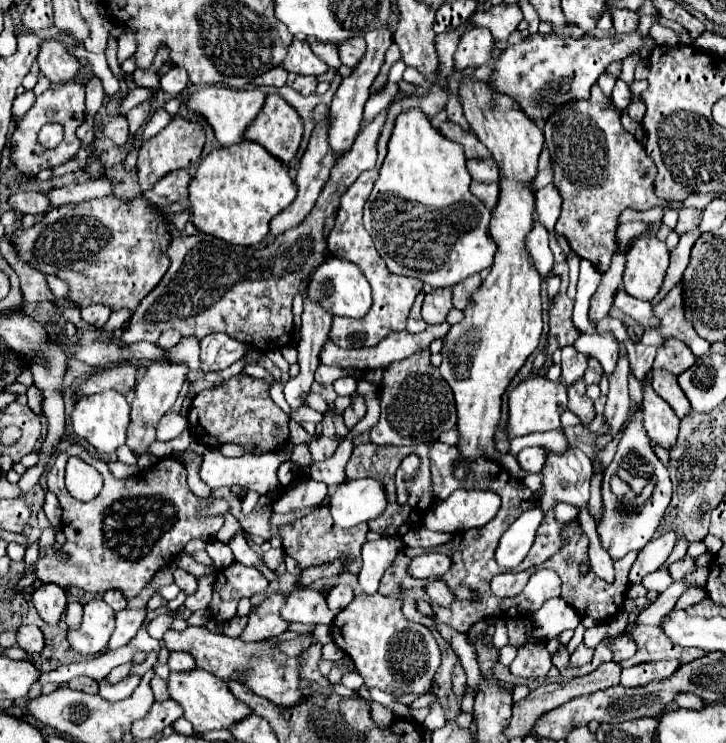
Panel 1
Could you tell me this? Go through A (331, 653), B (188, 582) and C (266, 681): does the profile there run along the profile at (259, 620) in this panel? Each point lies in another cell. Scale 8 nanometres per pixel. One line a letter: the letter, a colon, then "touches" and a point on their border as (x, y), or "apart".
A: apart
B: apart
C: touches (255, 641)

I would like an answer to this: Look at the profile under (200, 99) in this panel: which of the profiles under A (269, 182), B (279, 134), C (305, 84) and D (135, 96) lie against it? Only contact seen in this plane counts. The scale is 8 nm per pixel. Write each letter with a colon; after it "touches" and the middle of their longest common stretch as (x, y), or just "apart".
A: touches (232, 144)
B: touches (255, 116)
C: apart
D: apart

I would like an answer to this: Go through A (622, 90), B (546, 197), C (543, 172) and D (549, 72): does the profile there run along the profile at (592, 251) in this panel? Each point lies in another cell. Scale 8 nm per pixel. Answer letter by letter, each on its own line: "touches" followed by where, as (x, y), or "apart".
A: touches (614, 105)
B: touches (561, 203)
C: touches (551, 162)
D: touches (568, 101)

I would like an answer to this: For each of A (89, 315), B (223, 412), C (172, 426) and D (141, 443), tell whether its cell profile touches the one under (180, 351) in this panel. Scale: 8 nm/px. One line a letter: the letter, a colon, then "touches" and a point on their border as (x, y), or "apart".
A: apart
B: apart
C: apart
D: touches (180, 362)

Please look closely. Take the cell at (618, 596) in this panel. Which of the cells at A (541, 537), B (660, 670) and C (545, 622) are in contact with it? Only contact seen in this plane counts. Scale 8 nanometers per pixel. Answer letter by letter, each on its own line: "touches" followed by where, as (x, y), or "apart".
A: touches (558, 548)
B: apart
C: touches (571, 606)

